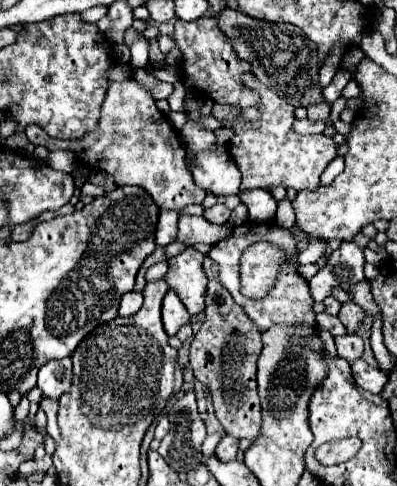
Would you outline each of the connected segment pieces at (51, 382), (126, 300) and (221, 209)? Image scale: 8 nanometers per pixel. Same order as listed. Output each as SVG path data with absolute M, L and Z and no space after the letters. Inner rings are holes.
M56 359L48 361L38 371L38 387L44 397L58 401L64 393L70 391L72 385L72 359Z
M130 291L130 293L126 293L124 297L122 297L122 303L120 303L120 315L122 317L132 317L132 315L136 315L138 311L140 311L140 307L142 307L142 293L136 293L136 291Z
M216 203L214 207L210 207L210 209L204 211L204 217L206 217L210 223L222 225L222 223L226 223L226 221L230 219L230 209L228 209L224 203Z

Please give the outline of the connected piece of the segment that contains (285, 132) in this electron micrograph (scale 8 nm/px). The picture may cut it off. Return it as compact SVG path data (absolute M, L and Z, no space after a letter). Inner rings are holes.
M244 73L242 77L244 85L260 95L258 111L260 119L256 121L244 121L242 109L236 105L220 105L214 103L212 117L216 117L222 127L230 127L234 131L234 137L228 141L228 151L234 157L240 173L242 173L242 185L240 191L248 189L266 189L270 191L276 185L282 185L286 189L296 191L314 191L320 187L320 175L328 167L328 163L336 157L336 143L332 137L320 133L320 135L300 135L294 131L294 107L290 103L284 103L274 91L270 91L264 83L256 79L254 73Z

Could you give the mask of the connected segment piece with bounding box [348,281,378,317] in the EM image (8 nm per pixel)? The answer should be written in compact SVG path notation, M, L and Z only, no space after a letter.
M362 281L362 283L354 283L350 289L348 289L348 295L352 297L354 303L358 303L364 311L372 313L372 317L378 313L378 307L372 299L372 293L370 293L370 283L368 281Z

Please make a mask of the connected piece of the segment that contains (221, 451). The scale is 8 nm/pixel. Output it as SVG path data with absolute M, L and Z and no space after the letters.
M226 435L220 443L218 443L218 447L216 447L216 455L218 455L218 459L222 459L222 461L230 461L230 459L234 459L236 457L236 453L238 453L238 437L232 437L232 435Z

